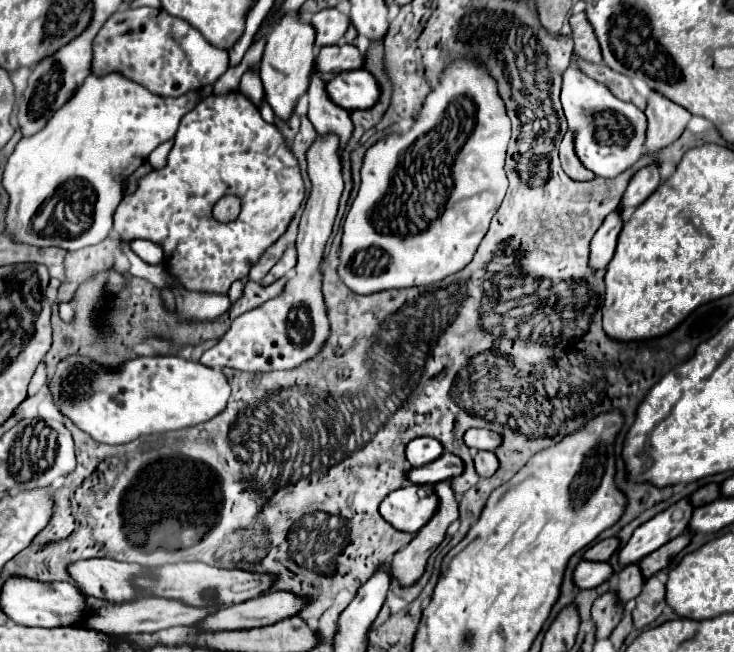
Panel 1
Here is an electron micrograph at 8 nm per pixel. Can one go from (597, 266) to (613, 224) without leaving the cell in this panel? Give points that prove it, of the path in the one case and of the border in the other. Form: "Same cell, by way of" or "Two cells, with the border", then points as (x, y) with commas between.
Same cell, by way of (601, 238), (606, 228)

